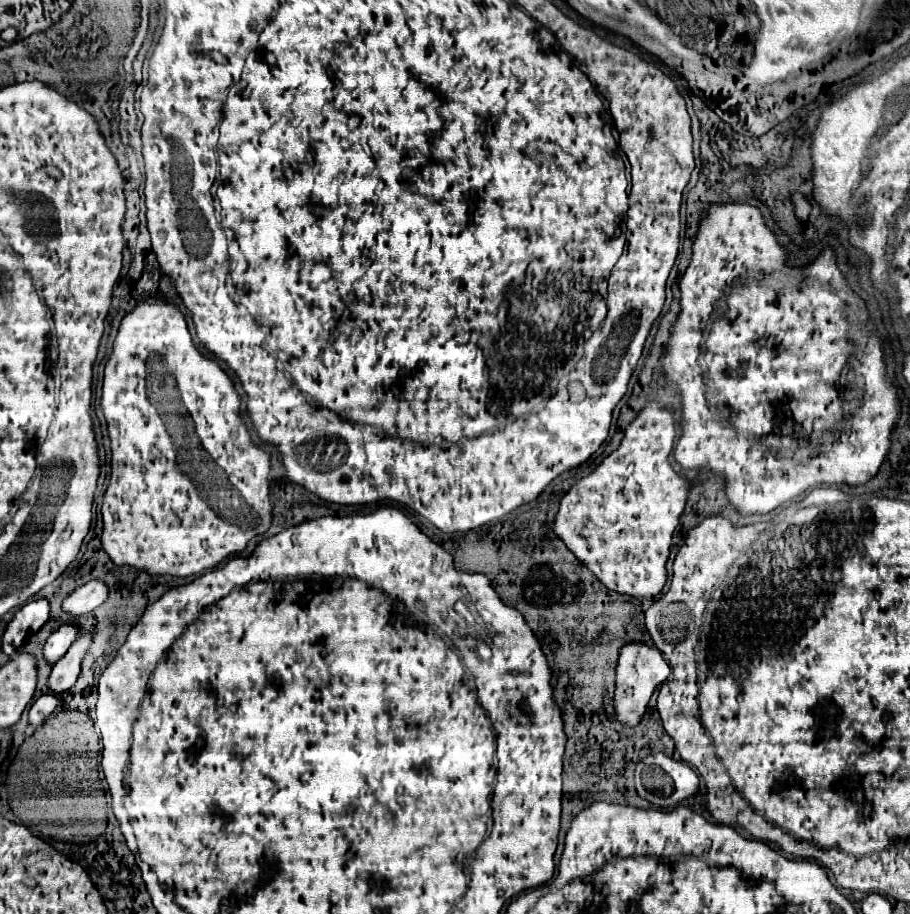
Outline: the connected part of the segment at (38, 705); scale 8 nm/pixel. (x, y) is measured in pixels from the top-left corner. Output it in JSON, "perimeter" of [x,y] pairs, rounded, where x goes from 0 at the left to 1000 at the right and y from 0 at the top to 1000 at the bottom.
{"perimeter":[[[49,759],[45,764],[41,764],[32,777],[32,792],[34,794],[43,794],[49,790],[49,786],[60,777],[60,772],[65,770],[63,761],[58,759]]]}

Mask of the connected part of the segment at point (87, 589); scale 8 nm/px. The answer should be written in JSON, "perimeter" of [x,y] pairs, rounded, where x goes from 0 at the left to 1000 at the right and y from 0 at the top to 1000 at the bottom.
{"perimeter":[[[100,635],[93,641],[89,641],[82,648],[78,648],[69,656],[67,667],[74,674],[78,674],[78,676],[89,676],[89,674],[100,672],[115,656],[118,656],[118,643],[115,643],[115,639],[109,637],[109,635]]]}

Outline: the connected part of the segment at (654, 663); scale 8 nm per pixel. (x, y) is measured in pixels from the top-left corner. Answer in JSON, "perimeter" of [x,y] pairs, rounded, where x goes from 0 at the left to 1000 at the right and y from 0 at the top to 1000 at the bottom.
{"perimeter":[[[702,702],[687,705],[682,709],[680,724],[678,724],[678,742],[676,742],[676,759],[674,759],[678,790],[682,790],[682,792],[687,792],[691,796],[698,796],[707,788],[707,783],[711,779],[711,770],[715,766],[718,755],[726,746],[731,746],[735,737],[737,737],[737,731],[729,722],[729,718],[726,718],[726,713],[722,709],[713,709],[713,707],[702,705]]]}

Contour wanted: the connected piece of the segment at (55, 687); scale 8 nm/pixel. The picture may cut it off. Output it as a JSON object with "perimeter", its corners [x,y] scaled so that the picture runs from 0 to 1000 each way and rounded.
{"perimeter":[[[98,694],[85,698],[85,700],[80,702],[80,707],[76,709],[76,713],[69,718],[69,722],[65,722],[63,729],[58,729],[56,740],[54,740],[54,744],[52,744],[52,753],[54,753],[58,759],[65,761],[65,759],[74,757],[74,755],[82,748],[82,744],[85,744],[85,740],[87,740],[87,735],[89,735],[91,716],[93,716],[93,711],[96,711],[98,707],[100,707],[100,696],[98,696]]]}

